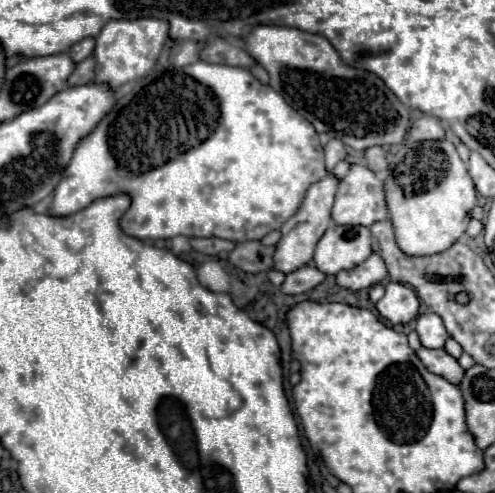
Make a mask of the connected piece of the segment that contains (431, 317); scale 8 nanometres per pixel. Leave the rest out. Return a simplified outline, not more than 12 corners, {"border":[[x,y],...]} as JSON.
{"border":[[434,312],[416,318],[424,348],[442,348],[448,338]]}

